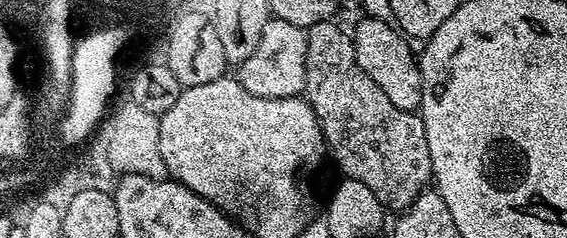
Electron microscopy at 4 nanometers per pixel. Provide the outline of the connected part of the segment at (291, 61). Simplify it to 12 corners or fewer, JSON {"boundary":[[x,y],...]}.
{"boundary":[[271,17],[237,80],[259,98],[300,96],[306,30]]}

